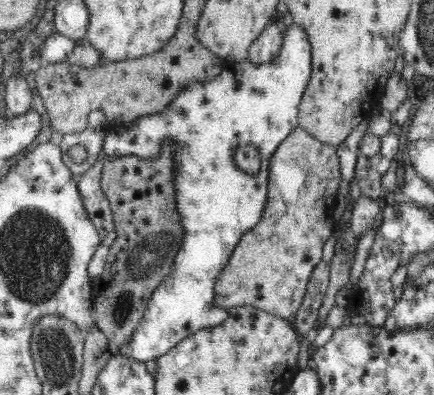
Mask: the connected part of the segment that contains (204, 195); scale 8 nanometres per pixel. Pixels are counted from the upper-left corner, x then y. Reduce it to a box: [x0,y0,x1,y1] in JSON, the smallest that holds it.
[102,23,311,363]

